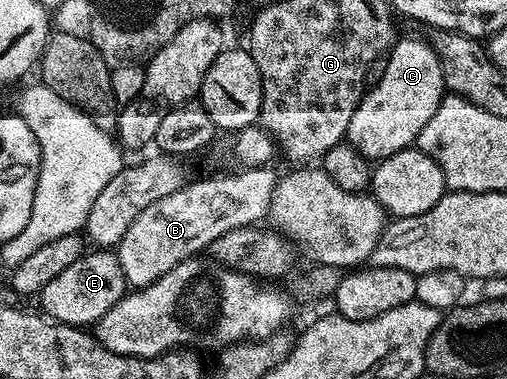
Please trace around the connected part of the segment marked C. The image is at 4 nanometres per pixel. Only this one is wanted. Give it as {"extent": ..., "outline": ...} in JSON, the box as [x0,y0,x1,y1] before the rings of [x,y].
{"extent":[345,40,447,163],"outline":[[[395,40],[386,57],[387,70],[384,75],[380,76],[378,83],[367,88],[362,94],[362,102],[356,111],[352,111],[352,123],[348,123],[345,140],[371,162],[377,163],[388,155],[396,155],[396,151],[411,148],[417,142],[420,131],[424,131],[428,119],[432,119],[442,105],[442,98],[447,92],[442,78],[442,64],[434,53],[434,46],[422,41]]]}

